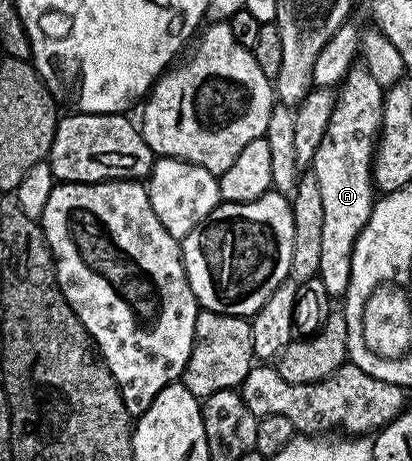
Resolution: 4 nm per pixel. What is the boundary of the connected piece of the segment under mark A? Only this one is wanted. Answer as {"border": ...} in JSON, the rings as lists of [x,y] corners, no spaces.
{"border":[[[349,70],[335,91],[334,112],[310,167],[310,173],[318,180],[318,189],[322,191],[322,208],[326,215],[326,220],[322,220],[319,278],[326,286],[326,292],[336,300],[343,299],[350,284],[352,249],[362,228],[366,228],[366,220],[370,220],[372,205],[378,197],[372,180],[372,159],[384,125],[385,93],[385,87],[380,86],[368,70]]]}

